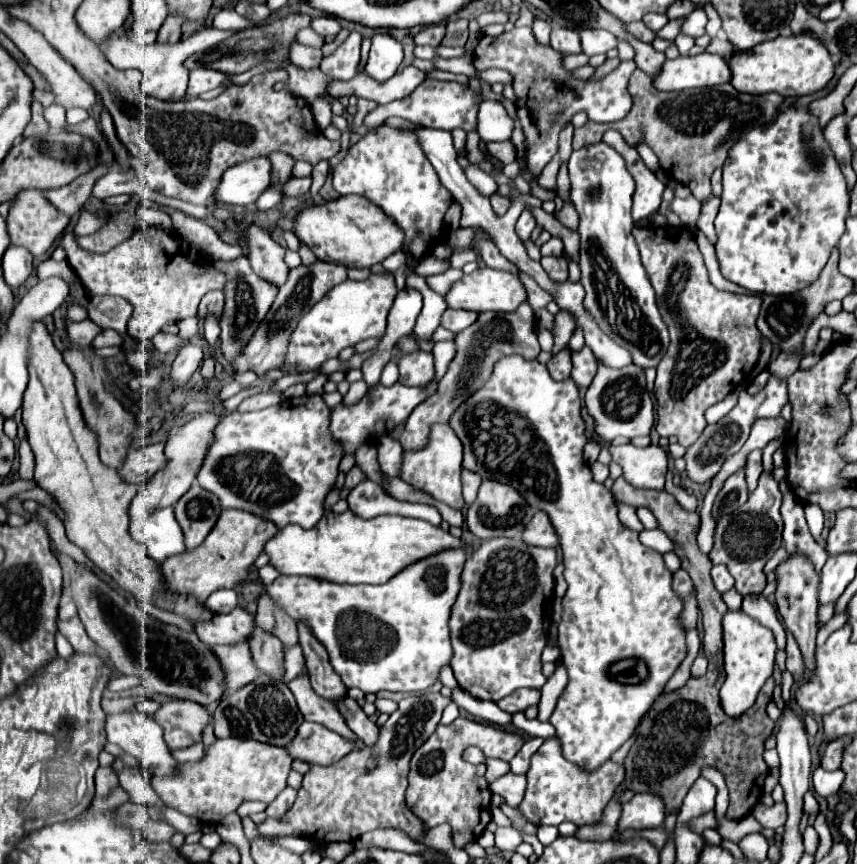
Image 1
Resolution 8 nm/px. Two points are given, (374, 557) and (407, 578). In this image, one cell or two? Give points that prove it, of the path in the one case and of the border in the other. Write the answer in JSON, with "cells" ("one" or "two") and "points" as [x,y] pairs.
{"cells":"two","points":[[379,584],[392,580],[396,573],[408,568],[408,565],[415,564],[417,561]]}

